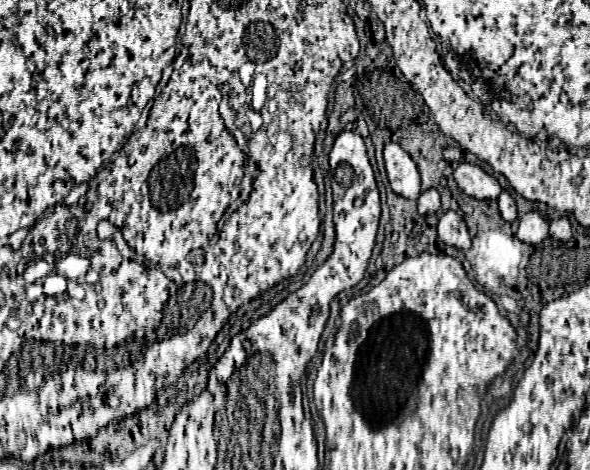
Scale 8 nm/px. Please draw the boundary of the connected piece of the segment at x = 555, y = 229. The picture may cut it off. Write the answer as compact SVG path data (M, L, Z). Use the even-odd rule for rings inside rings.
M567 216L551 222L551 238L559 240L559 242L567 242L571 238L571 224L569 224Z

